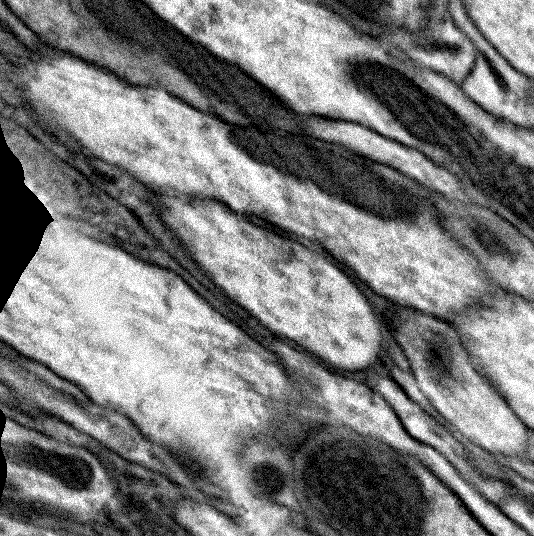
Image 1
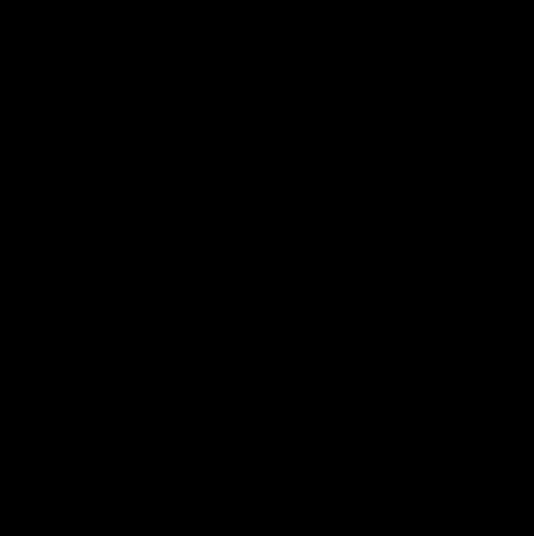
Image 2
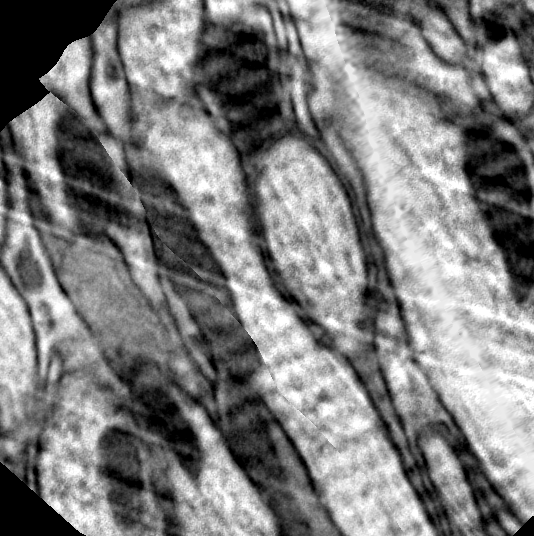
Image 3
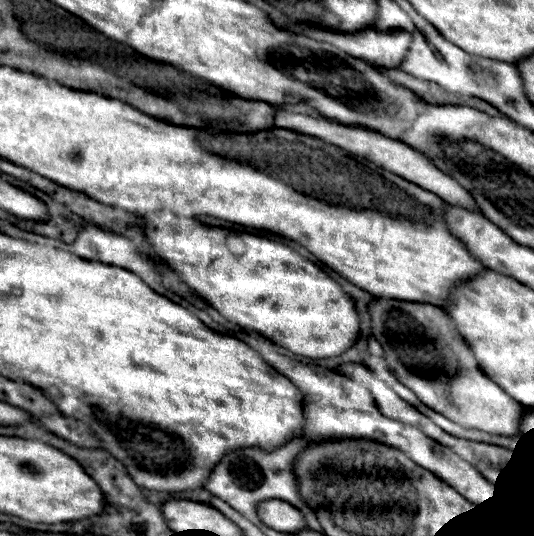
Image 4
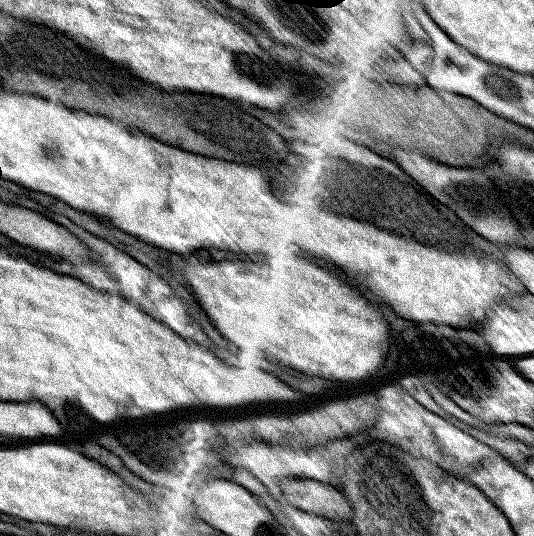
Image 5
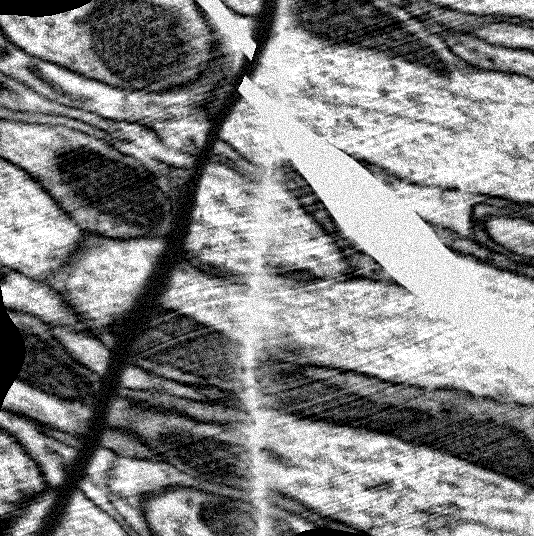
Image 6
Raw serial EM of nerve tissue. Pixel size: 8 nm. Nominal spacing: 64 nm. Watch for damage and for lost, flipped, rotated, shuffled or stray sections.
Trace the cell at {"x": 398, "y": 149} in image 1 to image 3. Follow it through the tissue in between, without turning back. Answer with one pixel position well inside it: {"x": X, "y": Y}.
{"x": 129, "y": 230}

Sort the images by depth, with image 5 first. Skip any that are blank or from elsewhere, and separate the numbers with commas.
5, 3, 6, 4, 1

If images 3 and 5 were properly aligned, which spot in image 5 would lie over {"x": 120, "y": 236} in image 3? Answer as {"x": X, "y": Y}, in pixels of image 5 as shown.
{"x": 456, "y": 176}

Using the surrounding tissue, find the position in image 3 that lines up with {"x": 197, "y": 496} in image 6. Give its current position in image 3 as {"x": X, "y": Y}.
{"x": 116, "y": 419}

